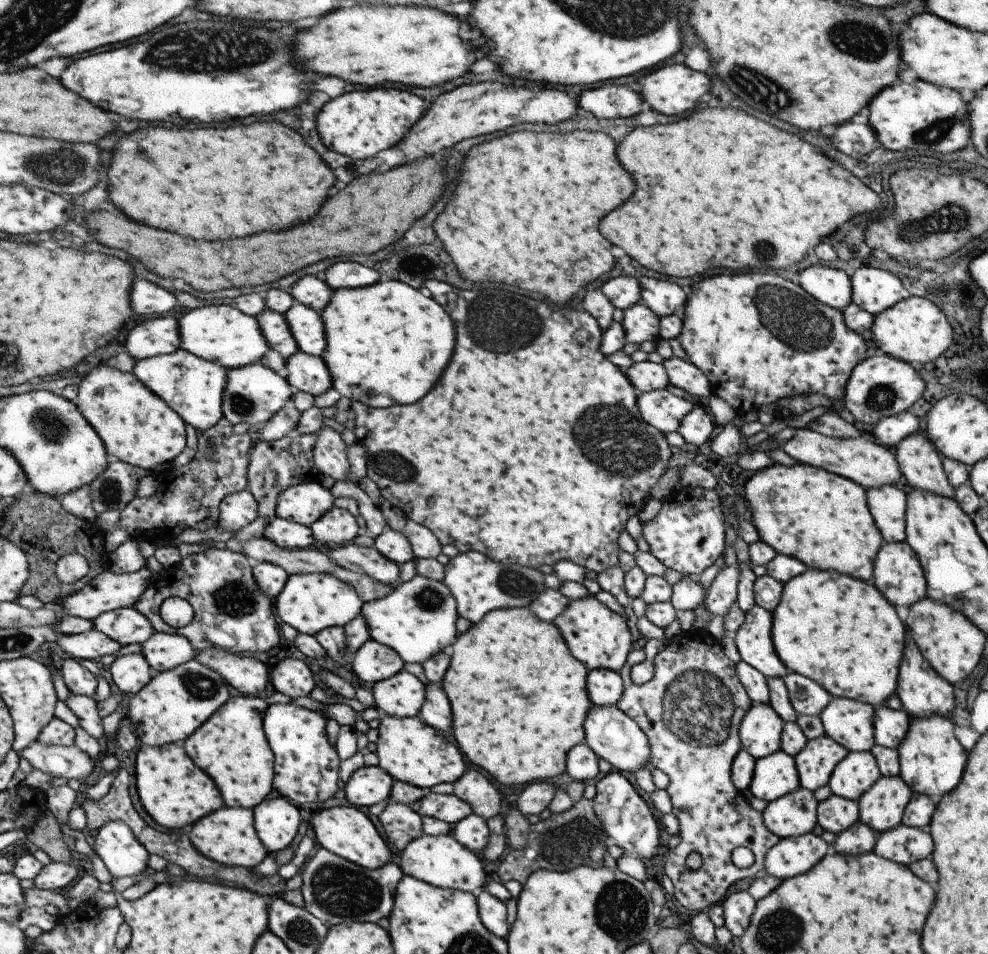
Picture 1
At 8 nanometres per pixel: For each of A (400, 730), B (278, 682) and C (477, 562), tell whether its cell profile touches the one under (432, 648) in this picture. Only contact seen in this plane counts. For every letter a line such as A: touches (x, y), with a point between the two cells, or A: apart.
A: apart
B: apart
C: touches (452, 597)

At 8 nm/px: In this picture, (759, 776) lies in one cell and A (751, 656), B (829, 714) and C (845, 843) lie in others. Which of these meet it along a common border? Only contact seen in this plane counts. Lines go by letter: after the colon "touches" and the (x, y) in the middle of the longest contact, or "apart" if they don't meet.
A: apart
B: apart
C: apart

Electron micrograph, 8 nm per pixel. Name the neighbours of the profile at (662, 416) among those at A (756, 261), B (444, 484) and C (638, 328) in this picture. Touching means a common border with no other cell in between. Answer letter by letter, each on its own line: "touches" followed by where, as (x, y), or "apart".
A: apart
B: touches (644, 421)
C: apart

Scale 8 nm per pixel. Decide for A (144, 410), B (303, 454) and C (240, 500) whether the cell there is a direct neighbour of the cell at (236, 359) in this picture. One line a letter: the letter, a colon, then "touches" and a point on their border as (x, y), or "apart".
A: apart
B: apart
C: apart

